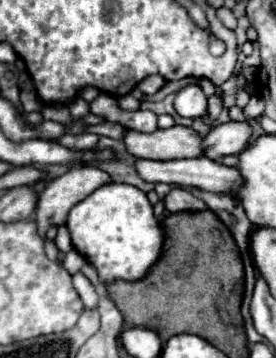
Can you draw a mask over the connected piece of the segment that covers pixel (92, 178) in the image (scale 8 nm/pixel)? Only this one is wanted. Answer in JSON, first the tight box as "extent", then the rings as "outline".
{"extent":[34,165,108,237],"outline":[[[74,165],[64,175],[52,179],[36,201],[34,219],[38,225],[38,233],[44,237],[52,225],[64,225],[68,219],[68,211],[108,181],[108,173],[92,165]]]}

